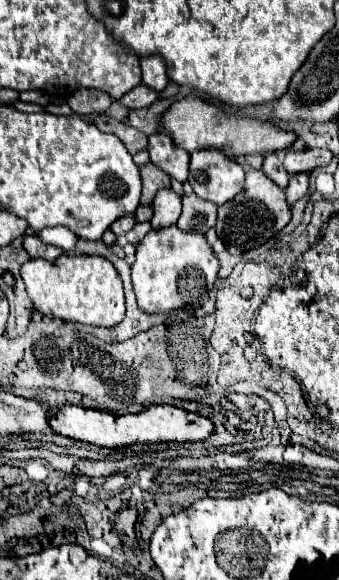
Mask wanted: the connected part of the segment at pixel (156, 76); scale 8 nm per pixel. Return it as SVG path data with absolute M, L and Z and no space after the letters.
M161 57L141 59L141 69L143 69L143 85L147 85L149 89L163 91L165 85L169 83L165 75L165 63Z

